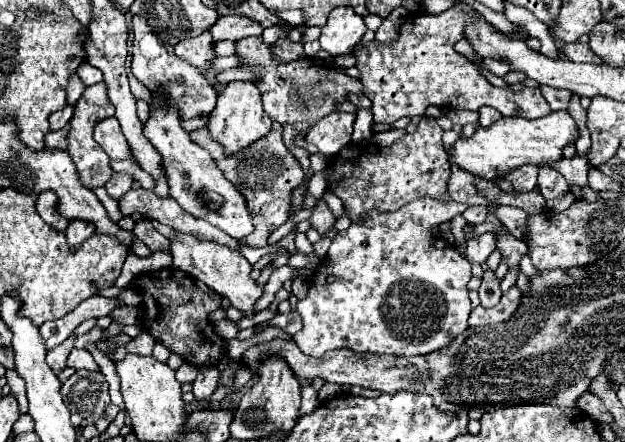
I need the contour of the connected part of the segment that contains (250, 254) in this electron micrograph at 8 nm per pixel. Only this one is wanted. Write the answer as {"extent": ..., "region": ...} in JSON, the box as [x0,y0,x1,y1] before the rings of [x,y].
{"extent":[241,244,271,265],"region":[[[267,244],[265,247],[261,248],[242,245],[241,253],[251,265],[254,265],[263,256],[271,255],[271,244]]]}

